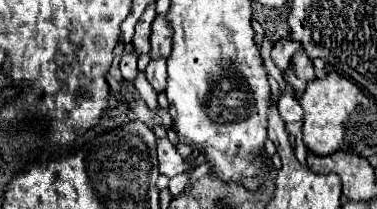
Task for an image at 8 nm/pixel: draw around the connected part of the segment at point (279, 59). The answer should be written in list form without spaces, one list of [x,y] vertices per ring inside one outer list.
[[[280,39],[274,43],[274,49],[272,49],[272,59],[274,63],[280,67],[280,71],[286,71],[286,67],[290,65],[290,59],[296,51],[300,51],[302,45],[298,41],[292,41],[292,39]]]

